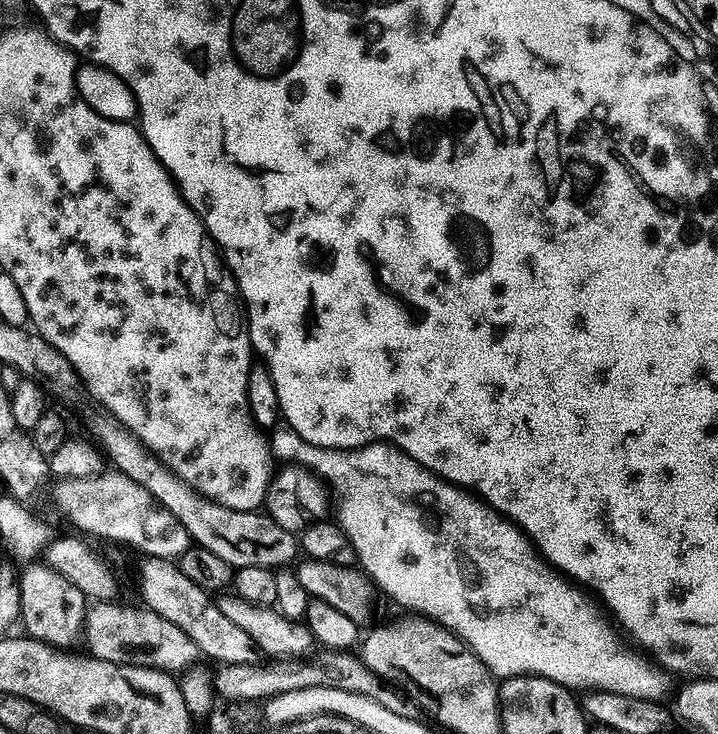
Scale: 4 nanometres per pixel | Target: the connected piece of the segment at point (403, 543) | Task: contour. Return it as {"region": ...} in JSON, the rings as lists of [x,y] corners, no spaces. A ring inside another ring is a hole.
{"region":[[[280,426],[271,433],[270,447],[272,455],[277,461],[284,460],[280,462],[291,462],[293,465],[303,466],[311,470],[330,489],[331,495],[334,497],[335,523],[339,524],[340,529],[346,534],[346,538],[350,538],[350,542],[356,551],[359,567],[366,573],[367,579],[379,591],[381,588],[390,599],[397,600],[402,607],[417,608],[420,611],[417,613],[421,617],[431,618],[441,628],[446,628],[449,632],[458,636],[467,644],[469,650],[483,662],[493,676],[497,678],[530,675],[544,676],[548,680],[553,680],[564,685],[569,690],[576,689],[576,686],[582,686],[581,688],[602,688],[607,692],[626,694],[639,700],[653,699],[657,696],[656,694],[663,692],[664,679],[666,679],[665,673],[659,667],[649,663],[643,655],[640,655],[640,657],[635,656],[632,652],[627,652],[616,641],[615,634],[608,629],[603,618],[596,613],[597,605],[595,603],[592,605],[587,600],[589,597],[579,587],[569,583],[547,560],[543,559],[540,553],[536,551],[532,541],[511,520],[505,520],[500,513],[489,508],[483,500],[477,498],[471,491],[440,479],[437,473],[429,472],[428,469],[423,468],[414,458],[410,458],[405,452],[401,452],[399,448],[387,442],[368,444],[365,448],[319,448],[303,440],[291,428]]]}

